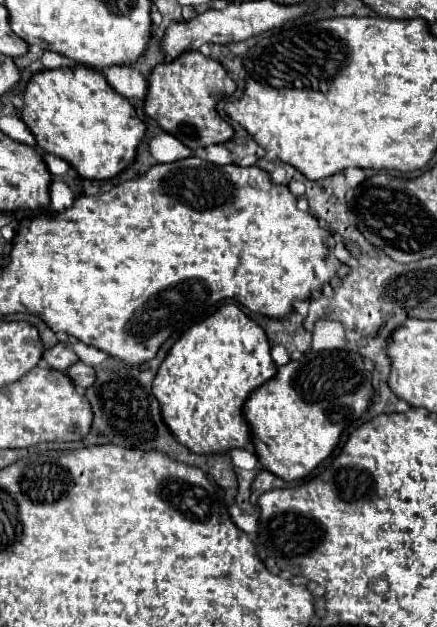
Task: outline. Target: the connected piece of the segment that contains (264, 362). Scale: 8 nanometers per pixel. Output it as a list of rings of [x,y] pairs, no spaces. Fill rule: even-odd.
[[[226,303],[184,331],[170,347],[154,377],[152,391],[160,403],[164,423],[178,443],[190,451],[226,453],[236,447],[252,449],[242,405],[250,393],[272,379],[276,371],[264,329],[246,317],[238,305]]]

